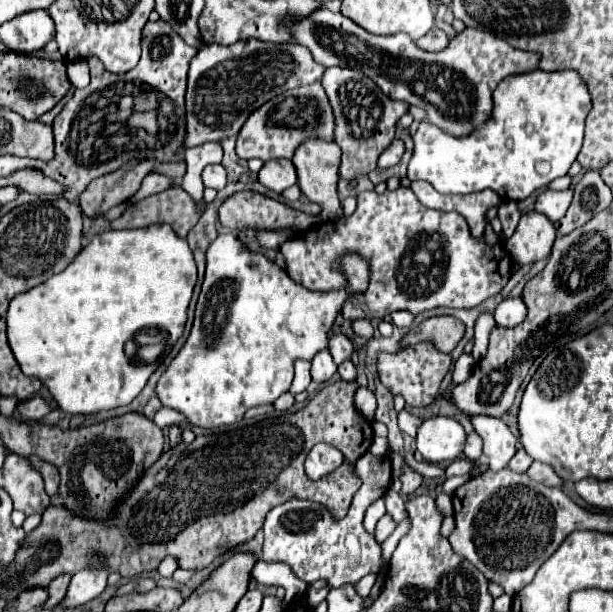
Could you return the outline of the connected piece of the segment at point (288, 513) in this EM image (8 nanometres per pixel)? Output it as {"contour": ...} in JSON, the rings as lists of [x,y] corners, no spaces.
{"contour":[[[367,452],[359,458],[359,478],[363,480],[363,486],[353,498],[353,504],[349,508],[349,516],[335,522],[331,520],[331,514],[327,508],[321,508],[319,504],[307,504],[301,500],[289,500],[281,506],[275,506],[265,520],[263,532],[265,532],[265,544],[263,544],[263,556],[265,562],[285,562],[291,566],[293,574],[301,580],[315,582],[315,580],[327,580],[329,586],[339,588],[345,584],[355,584],[369,572],[379,572],[381,568],[381,546],[375,542],[375,538],[363,528],[363,514],[365,510],[385,496],[391,480],[391,460],[387,456],[373,456]]]}

